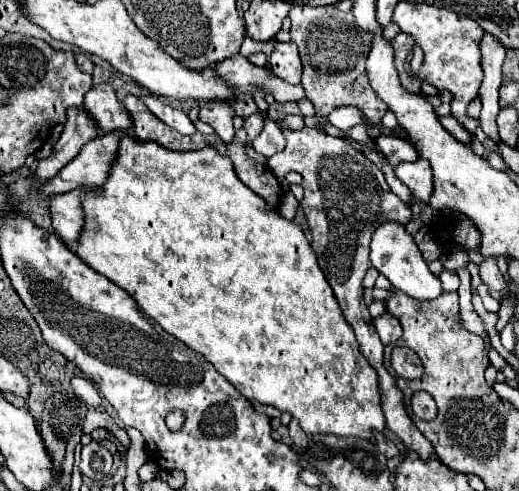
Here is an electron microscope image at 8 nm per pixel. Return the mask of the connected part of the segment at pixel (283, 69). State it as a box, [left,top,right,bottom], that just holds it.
[270,41,302,85]

